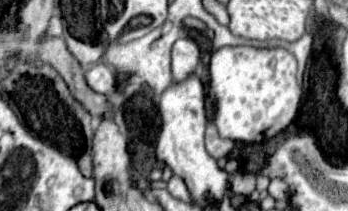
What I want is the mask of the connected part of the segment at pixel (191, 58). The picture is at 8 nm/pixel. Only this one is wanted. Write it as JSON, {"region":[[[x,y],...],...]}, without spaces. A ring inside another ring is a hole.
{"region":[[[179,39],[173,45],[171,55],[171,69],[173,69],[173,81],[179,83],[195,73],[199,65],[199,47],[193,39]]]}

